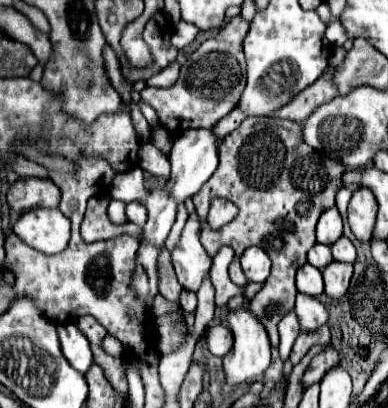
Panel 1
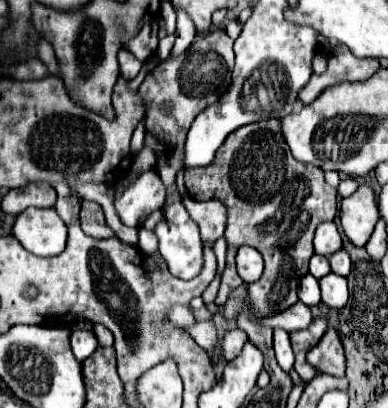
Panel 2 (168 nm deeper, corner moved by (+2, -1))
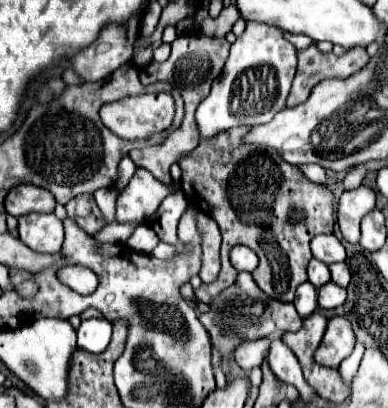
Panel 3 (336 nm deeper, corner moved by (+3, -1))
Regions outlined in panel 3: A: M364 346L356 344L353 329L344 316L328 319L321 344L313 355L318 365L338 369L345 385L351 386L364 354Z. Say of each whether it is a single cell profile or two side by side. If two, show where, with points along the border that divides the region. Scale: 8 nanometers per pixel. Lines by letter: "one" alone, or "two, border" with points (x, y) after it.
A: two, border (356, 344), (339, 364), (338, 368)

